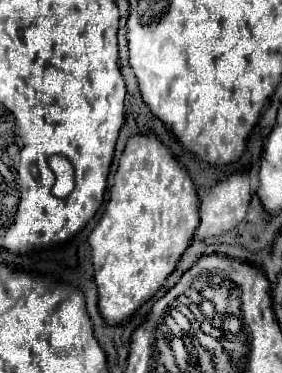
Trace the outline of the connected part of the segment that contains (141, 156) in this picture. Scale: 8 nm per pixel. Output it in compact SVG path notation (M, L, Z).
M155 134L131 136L119 160L105 214L89 236L91 258L95 266L95 284L99 290L99 310L107 324L119 324L129 318L163 286L165 278L175 270L177 260L191 244L197 226L199 198L187 168L173 156L173 152L163 142L159 142Z

